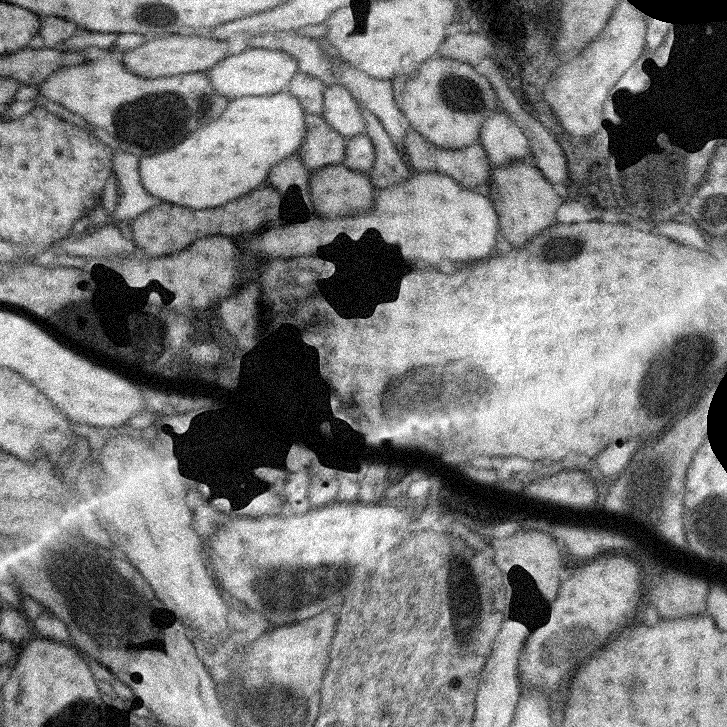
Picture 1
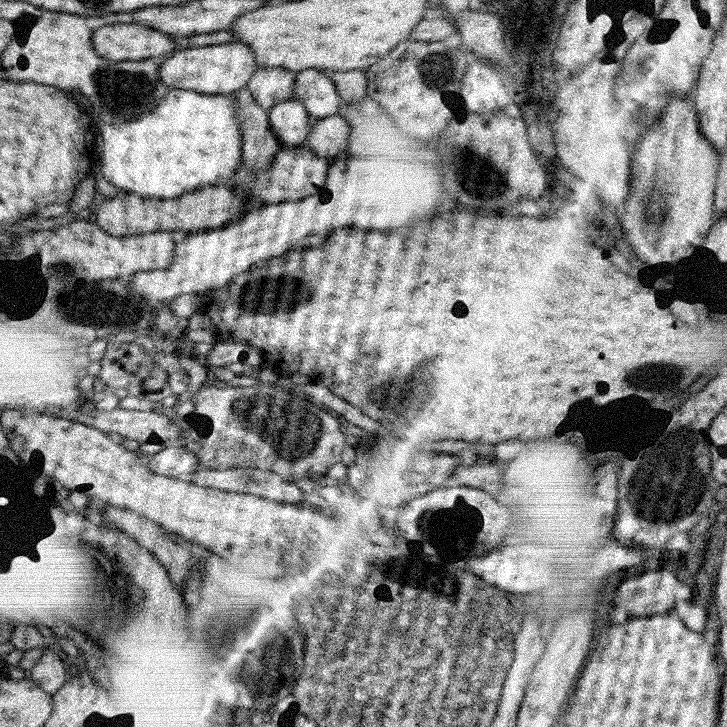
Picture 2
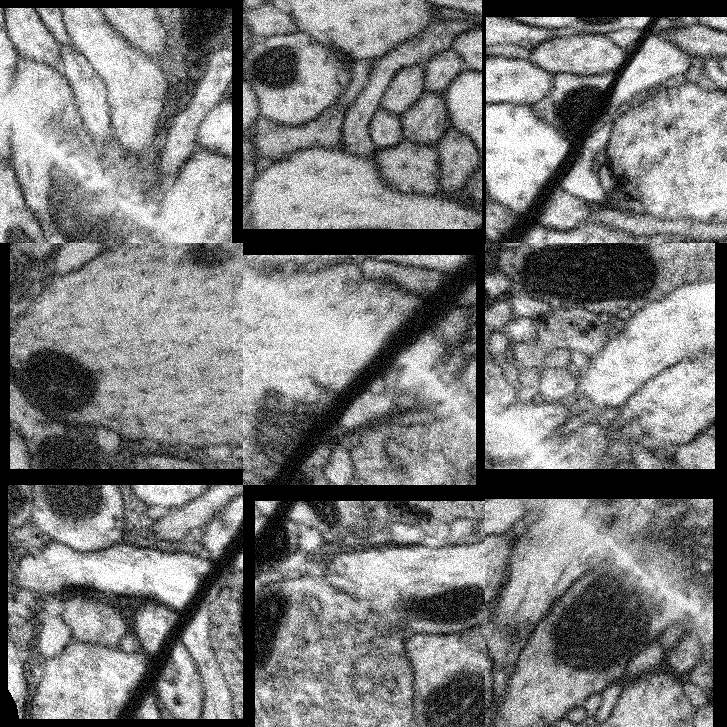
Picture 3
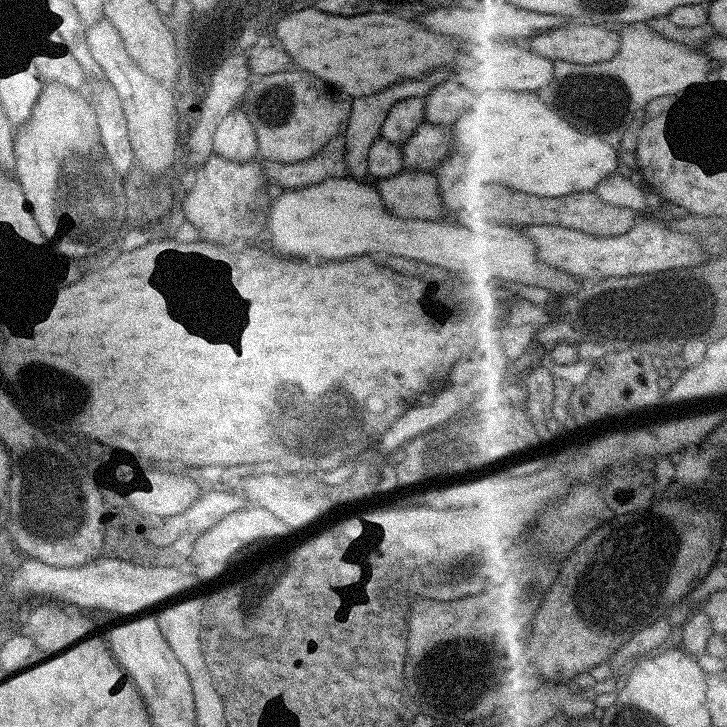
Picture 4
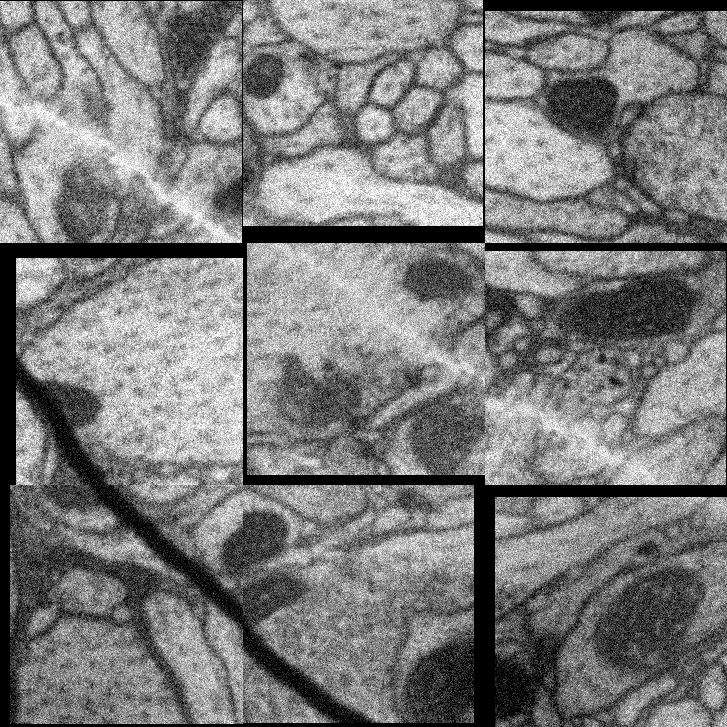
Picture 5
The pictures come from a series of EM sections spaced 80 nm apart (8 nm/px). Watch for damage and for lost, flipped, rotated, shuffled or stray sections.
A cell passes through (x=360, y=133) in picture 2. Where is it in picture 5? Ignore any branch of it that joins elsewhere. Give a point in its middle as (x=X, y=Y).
(x=323, y=128)

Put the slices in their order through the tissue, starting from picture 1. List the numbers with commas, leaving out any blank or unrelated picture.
1, 3, 4, 5, 2

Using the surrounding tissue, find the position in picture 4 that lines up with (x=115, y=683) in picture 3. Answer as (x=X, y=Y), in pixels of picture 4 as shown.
(x=63, y=673)

